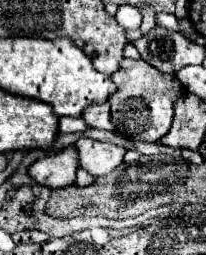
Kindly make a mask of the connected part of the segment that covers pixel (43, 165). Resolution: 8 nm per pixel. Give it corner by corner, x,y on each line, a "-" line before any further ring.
68,146
56,154
36,160
28,168
28,174
40,186
66,188
68,184
74,184
76,170
78,170
78,156
74,146

